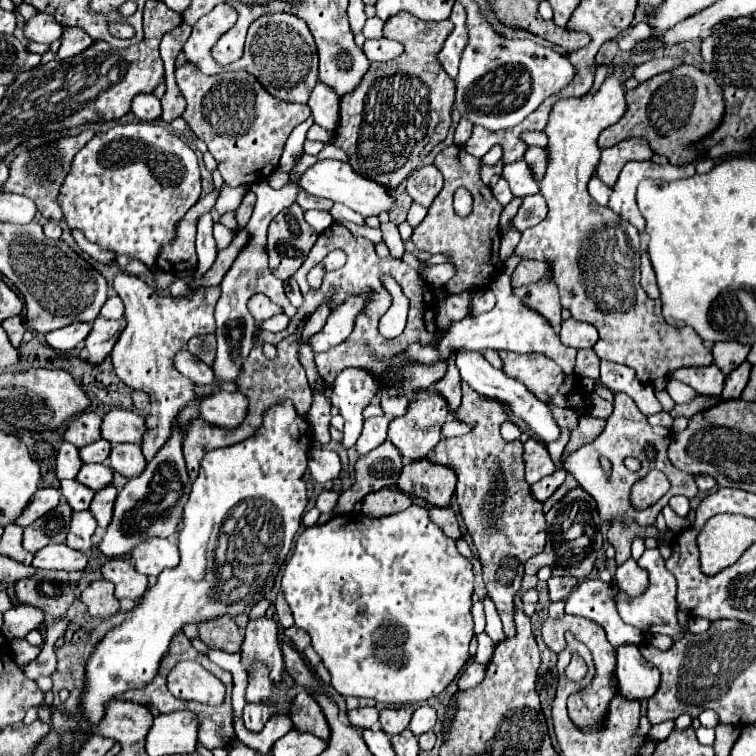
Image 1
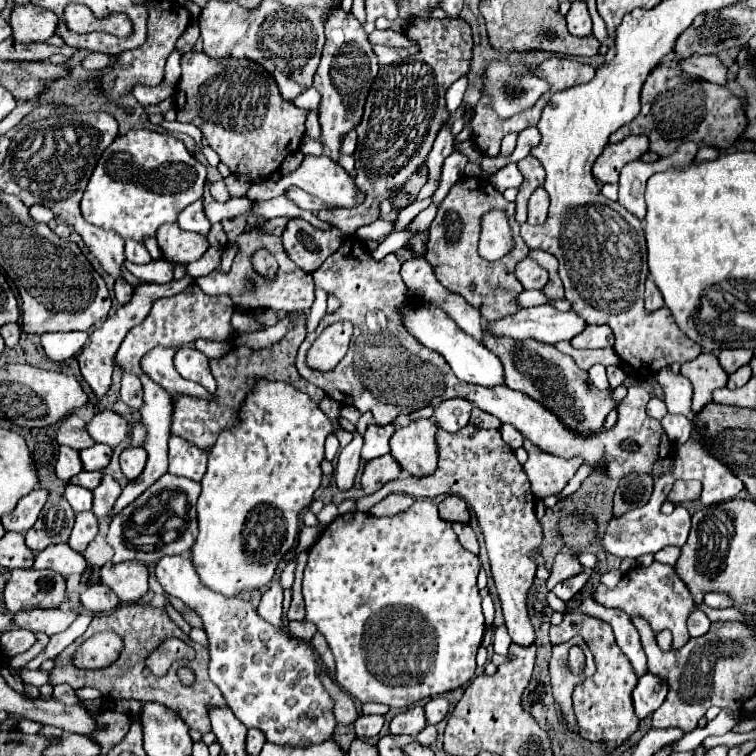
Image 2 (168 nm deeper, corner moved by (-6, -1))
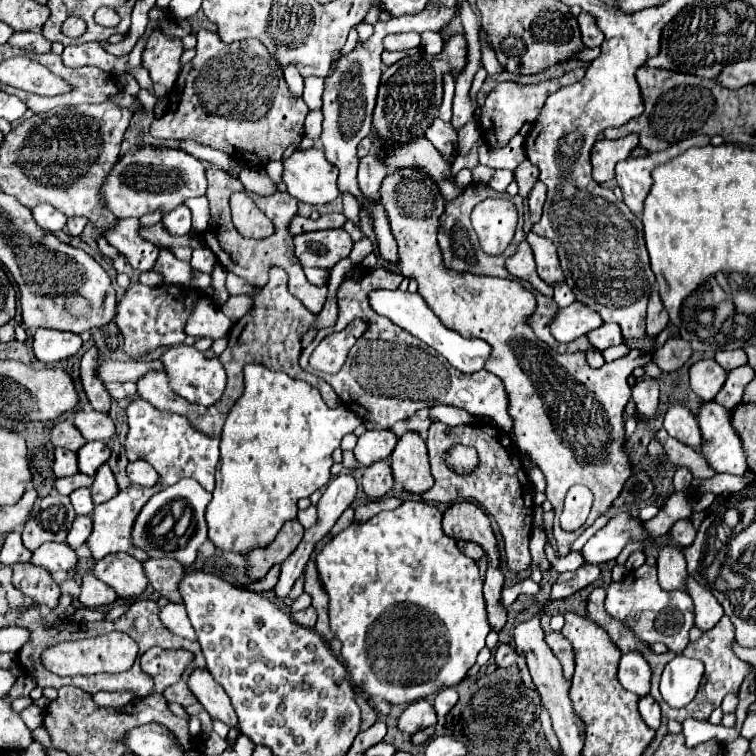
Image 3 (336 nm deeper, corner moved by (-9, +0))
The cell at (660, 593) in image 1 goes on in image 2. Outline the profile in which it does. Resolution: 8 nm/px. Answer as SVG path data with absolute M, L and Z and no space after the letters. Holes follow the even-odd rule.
M653 562L651 566L635 566L627 576L621 578L621 582L615 588L599 586L595 590L595 600L601 602L607 608L619 608L633 616L643 616L651 624L651 630L657 634L661 630L671 630L673 634L673 648L681 648L689 640L687 632L687 618L693 612L695 604L691 598L691 592L687 592L687 584L679 580L679 574L673 566Z

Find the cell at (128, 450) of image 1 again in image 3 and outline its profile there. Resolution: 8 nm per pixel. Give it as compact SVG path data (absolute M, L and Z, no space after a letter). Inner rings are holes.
M146 461L130 463L128 465L128 477L130 477L132 483L138 483L142 487L152 487L152 485L156 485L160 481L160 475Z

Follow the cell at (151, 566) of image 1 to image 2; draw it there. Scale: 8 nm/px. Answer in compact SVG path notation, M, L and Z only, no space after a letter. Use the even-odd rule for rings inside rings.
M163 556L163 560L155 562L153 570L165 594L181 598L203 618L211 644L209 678L219 686L227 706L247 728L263 730L267 740L275 744L307 746L333 738L337 724L331 712L333 700L317 678L321 668L307 642L277 632L257 616L251 602L243 598L225 598L223 594L205 588L189 558Z

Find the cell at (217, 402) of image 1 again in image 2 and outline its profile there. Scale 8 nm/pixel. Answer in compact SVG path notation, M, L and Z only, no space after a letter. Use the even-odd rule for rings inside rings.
M161 346L153 348L141 360L143 372L157 384L161 384L169 394L199 396L201 400L213 400L215 394L207 392L205 388L199 388L199 384L191 384L191 380L183 380L179 372L175 372L175 366L171 364L173 354L175 354L173 348L161 348Z

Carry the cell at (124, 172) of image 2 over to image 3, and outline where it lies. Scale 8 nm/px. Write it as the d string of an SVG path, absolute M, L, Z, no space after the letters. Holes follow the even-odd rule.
M142 147L118 159L102 187L106 207L116 217L142 217L156 209L168 213L174 207L182 205L186 199L200 197L204 193L206 193L204 165L196 157L180 149L158 147Z

